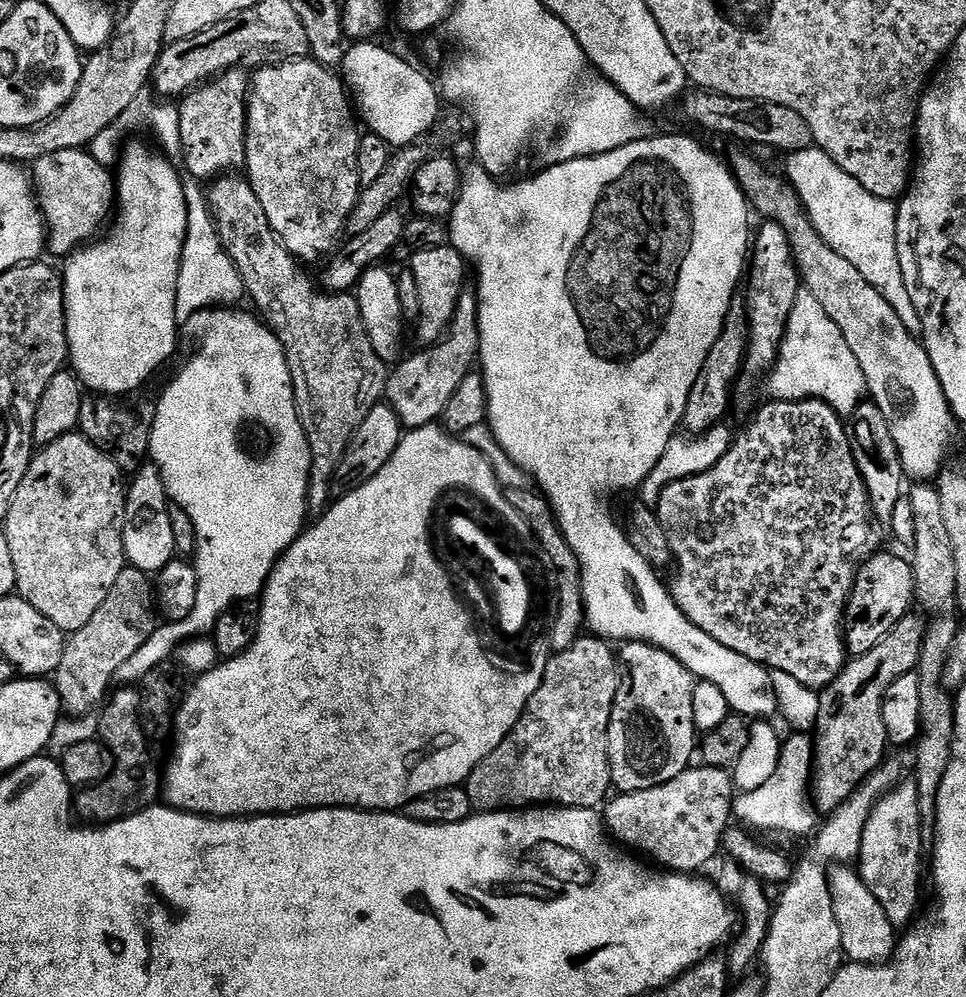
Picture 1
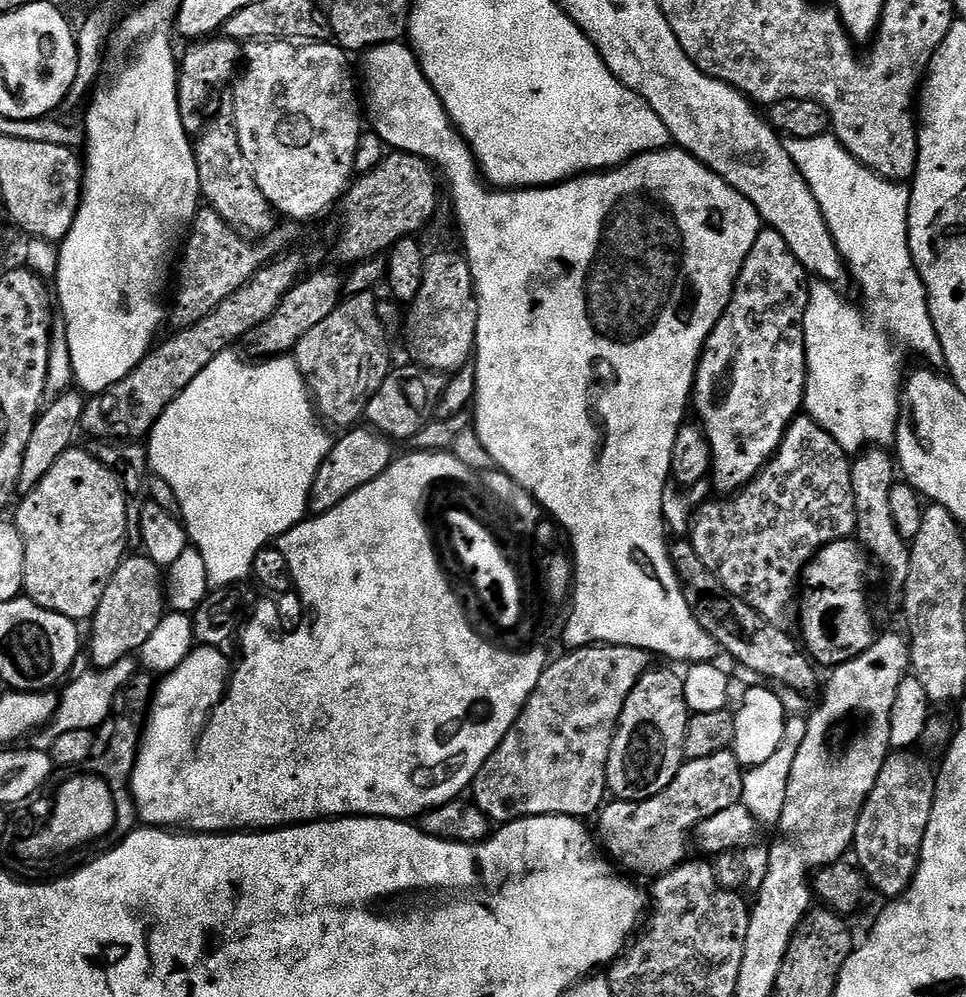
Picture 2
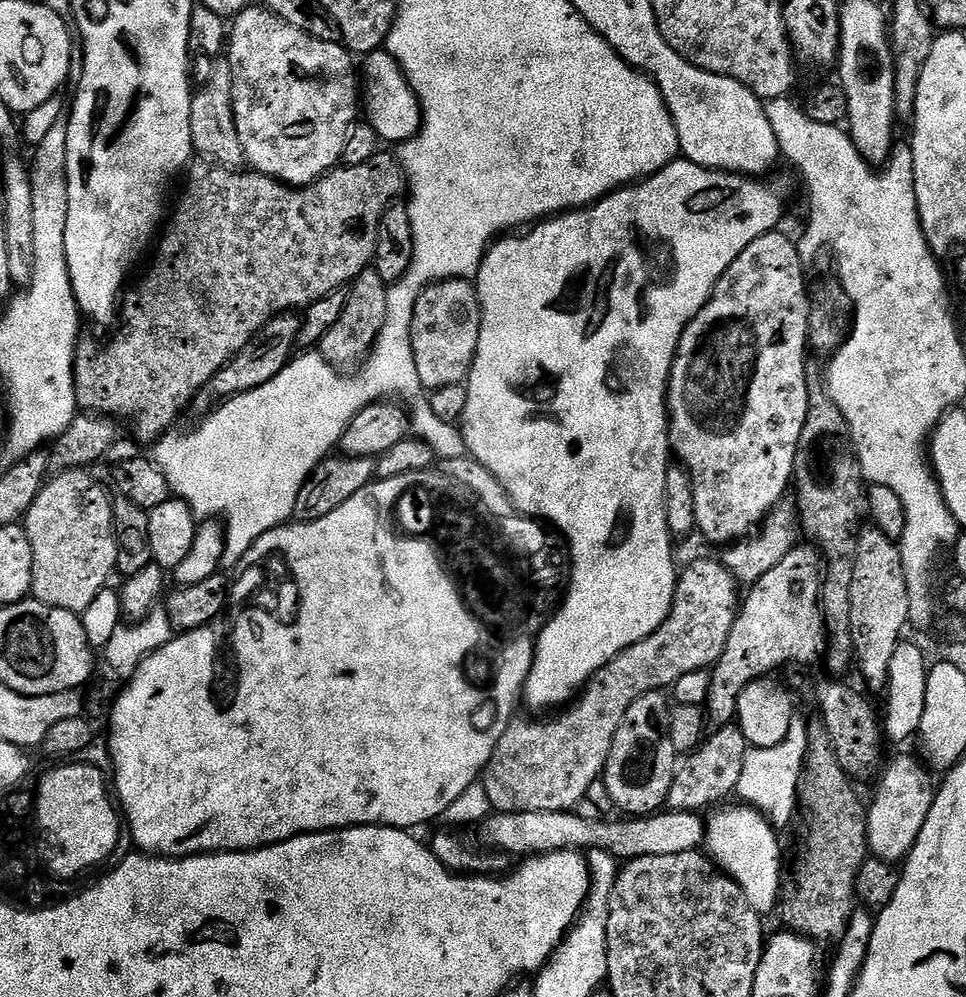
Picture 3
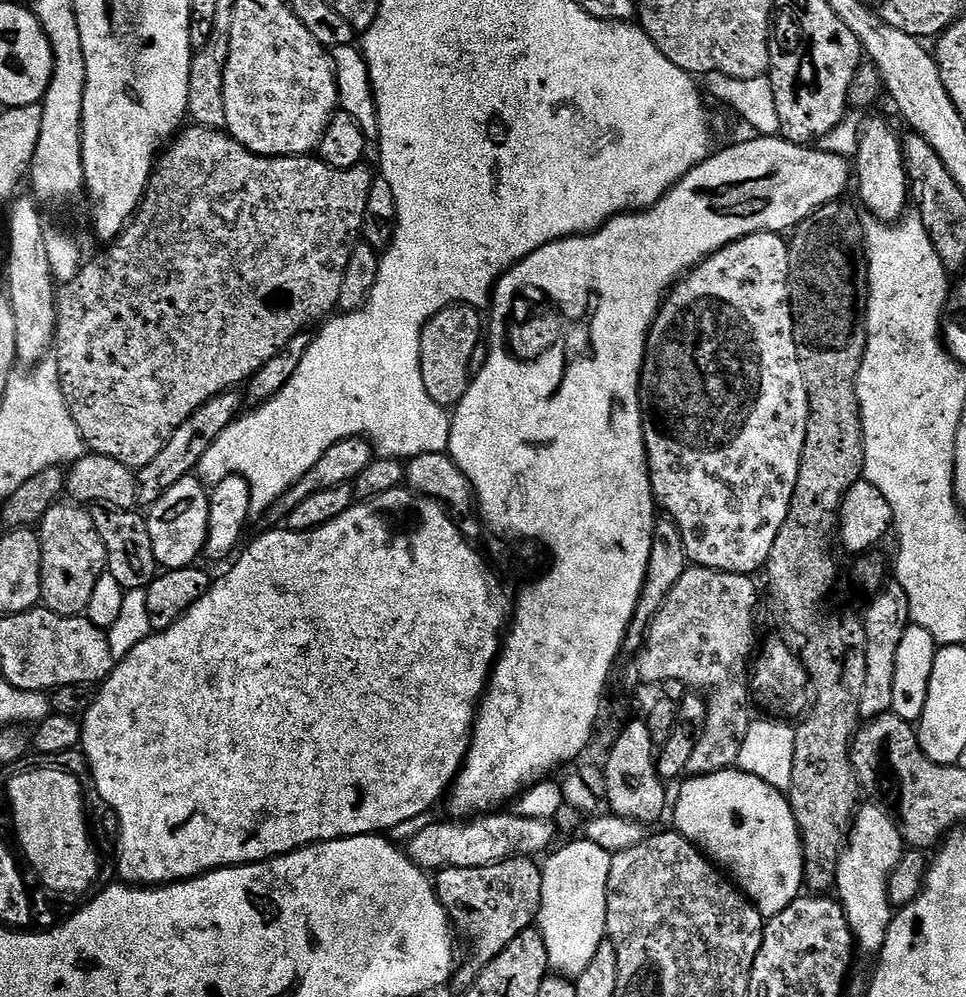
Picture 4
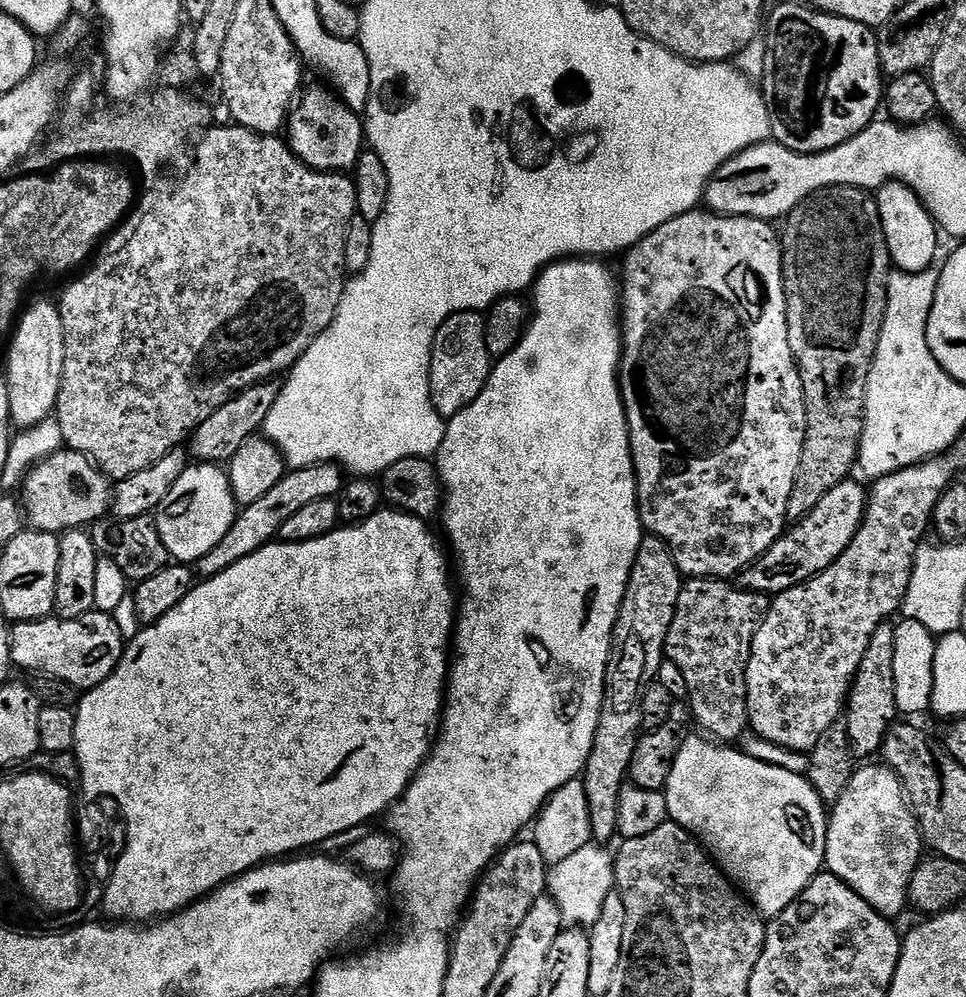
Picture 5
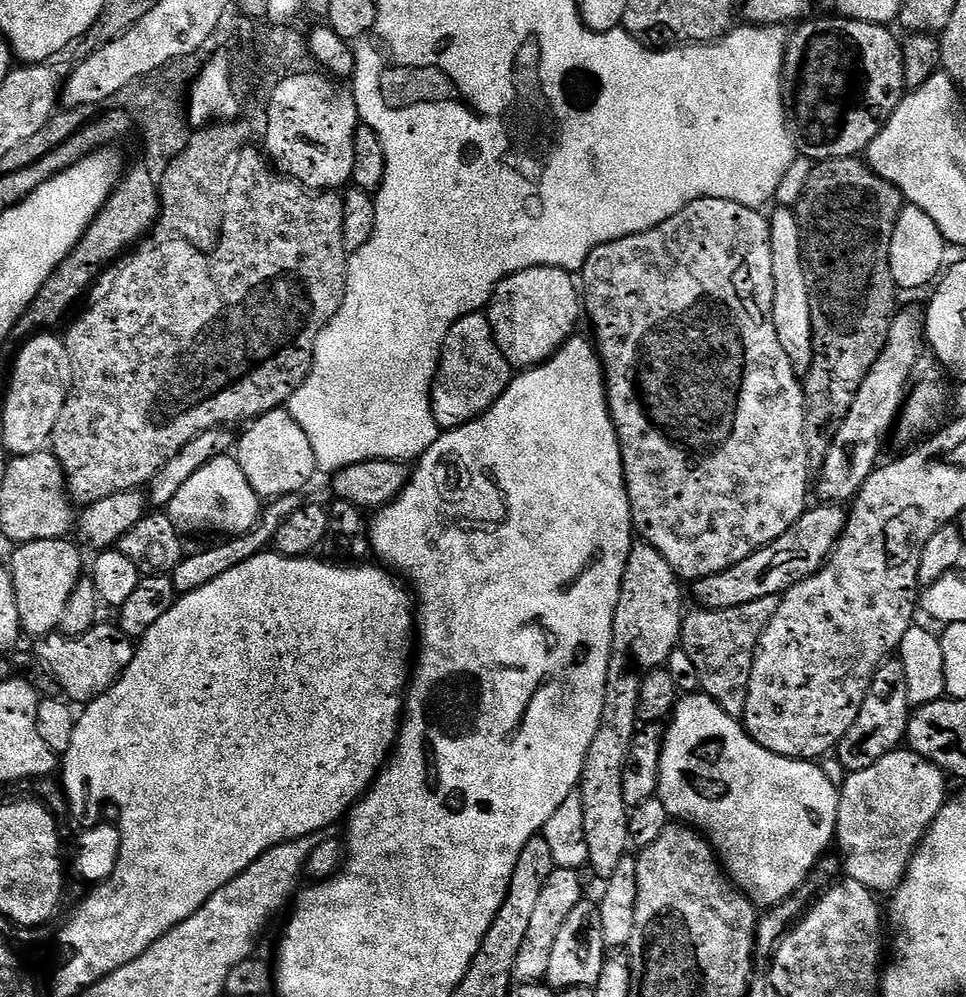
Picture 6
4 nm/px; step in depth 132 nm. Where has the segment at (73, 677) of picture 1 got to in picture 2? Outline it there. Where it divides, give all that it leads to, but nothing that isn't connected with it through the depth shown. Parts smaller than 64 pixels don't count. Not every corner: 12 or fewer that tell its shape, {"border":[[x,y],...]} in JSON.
{"border":[[161,565],[114,570],[86,644],[97,669],[139,653],[166,615]]}

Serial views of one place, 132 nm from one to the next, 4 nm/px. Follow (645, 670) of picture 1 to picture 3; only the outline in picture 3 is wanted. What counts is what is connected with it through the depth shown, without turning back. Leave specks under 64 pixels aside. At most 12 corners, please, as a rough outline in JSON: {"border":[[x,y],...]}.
{"border":[[645,692],[614,734],[602,788],[629,817],[667,805],[670,700]]}

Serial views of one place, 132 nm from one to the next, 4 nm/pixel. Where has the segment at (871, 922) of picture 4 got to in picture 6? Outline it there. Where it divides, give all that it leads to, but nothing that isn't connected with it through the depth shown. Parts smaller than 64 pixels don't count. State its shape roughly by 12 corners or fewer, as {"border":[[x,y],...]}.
{"border":[[911,750],[847,773],[835,843],[847,879],[904,880],[949,795]]}

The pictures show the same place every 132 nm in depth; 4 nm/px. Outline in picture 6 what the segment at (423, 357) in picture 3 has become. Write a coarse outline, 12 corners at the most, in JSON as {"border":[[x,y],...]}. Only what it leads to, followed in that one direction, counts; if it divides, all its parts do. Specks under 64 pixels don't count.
{"border":[[484,312],[446,334],[432,413],[441,430],[489,412],[512,385]]}

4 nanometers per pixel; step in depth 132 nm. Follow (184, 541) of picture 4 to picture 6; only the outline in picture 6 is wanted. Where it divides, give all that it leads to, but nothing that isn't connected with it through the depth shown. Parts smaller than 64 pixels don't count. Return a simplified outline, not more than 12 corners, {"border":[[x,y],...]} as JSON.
{"border":[[219,456],[166,506],[181,534],[251,532],[261,496]]}

